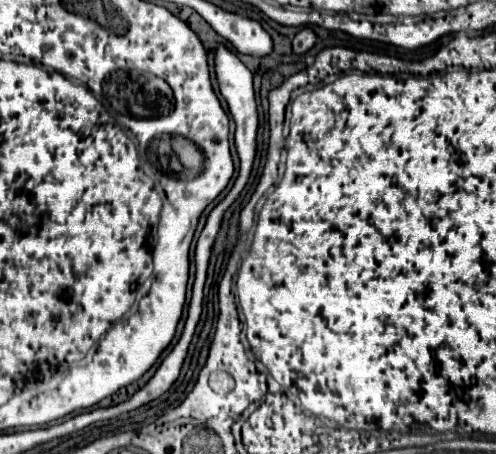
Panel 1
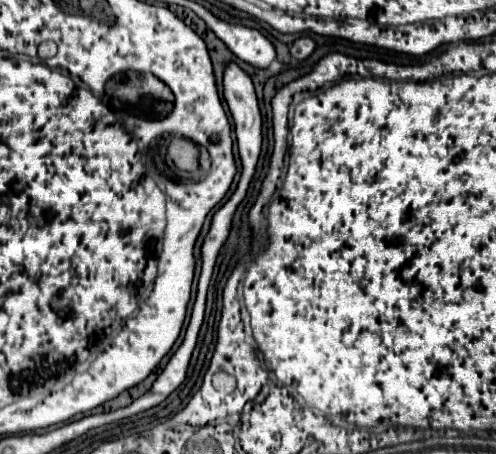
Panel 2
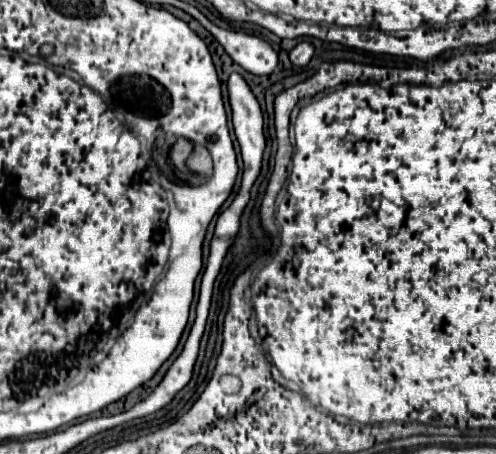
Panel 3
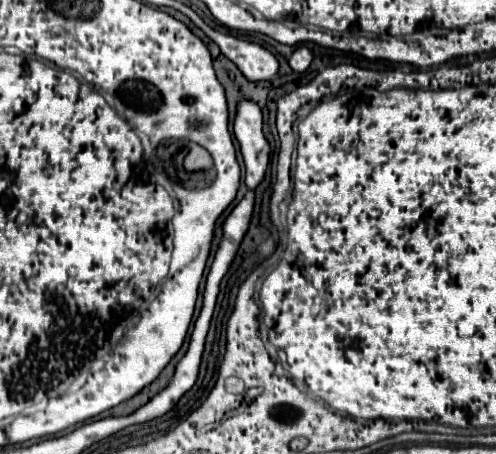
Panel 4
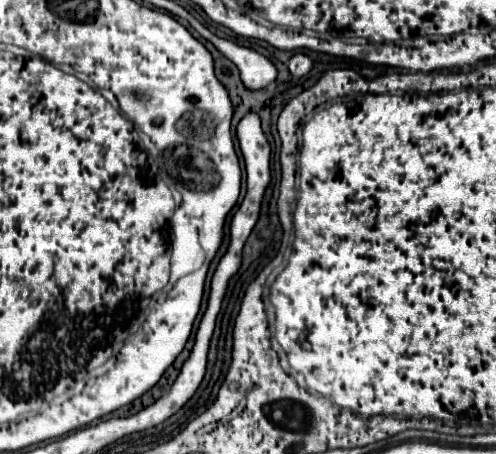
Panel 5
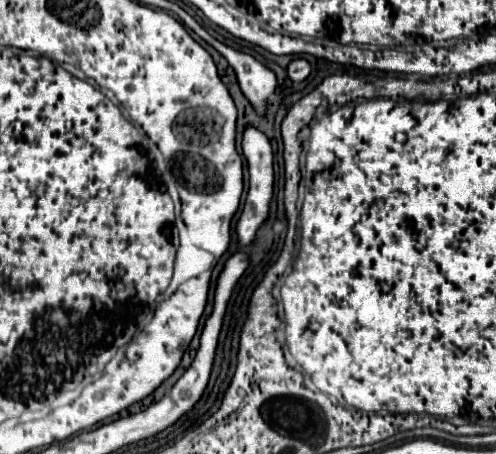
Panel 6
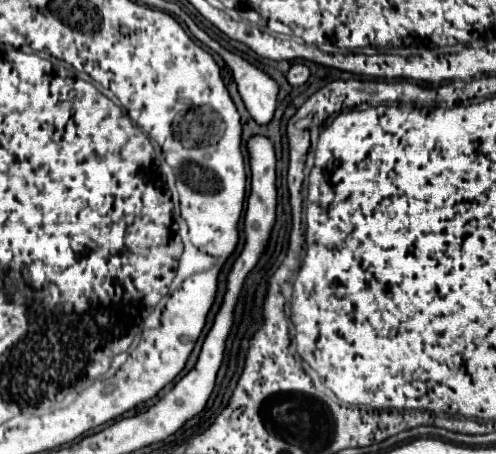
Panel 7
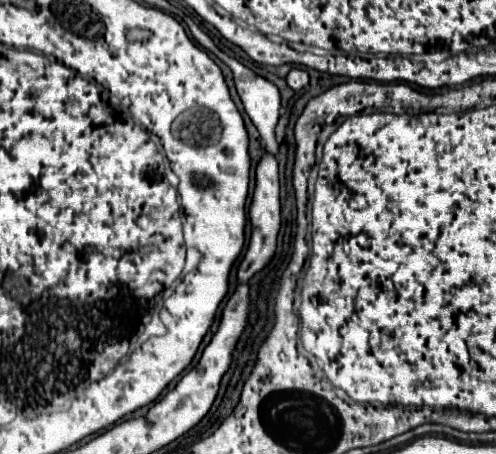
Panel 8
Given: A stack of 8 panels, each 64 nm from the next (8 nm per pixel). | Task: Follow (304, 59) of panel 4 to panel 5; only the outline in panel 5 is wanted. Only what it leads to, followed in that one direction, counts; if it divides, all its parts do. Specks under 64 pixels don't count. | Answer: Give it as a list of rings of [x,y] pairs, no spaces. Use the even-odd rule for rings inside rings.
[[[298,52],[298,54],[294,54],[292,58],[290,58],[290,62],[288,62],[288,68],[290,68],[290,72],[292,72],[292,76],[296,76],[296,78],[300,78],[300,76],[304,76],[308,70],[310,70],[310,66],[312,66],[312,62],[310,62],[310,58],[306,56],[306,54],[302,54],[302,52]]]

